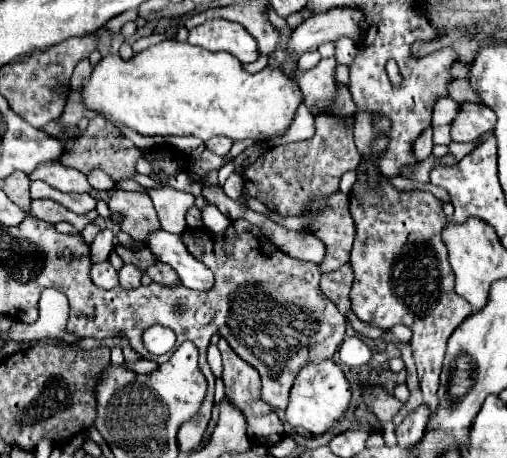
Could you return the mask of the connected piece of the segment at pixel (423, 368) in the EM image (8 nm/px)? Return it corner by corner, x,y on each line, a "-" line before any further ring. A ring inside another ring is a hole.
377,136
371,142
371,156
363,156
355,170
357,182
351,190
351,212
357,224
357,240
351,252
351,268
355,272
351,288
351,310
359,316
359,320
381,330
388,330
395,324
405,324
413,330
411,348
417,364
419,386
423,392
423,402
433,410
437,408
439,374
447,340
455,328
473,314
473,308
455,292
455,276
447,258
447,246
441,238
441,232
447,224
443,202
437,200
431,192
399,192
395,186
391,186
389,178
385,178
379,168
373,166
373,162
387,150
387,144
387,136

